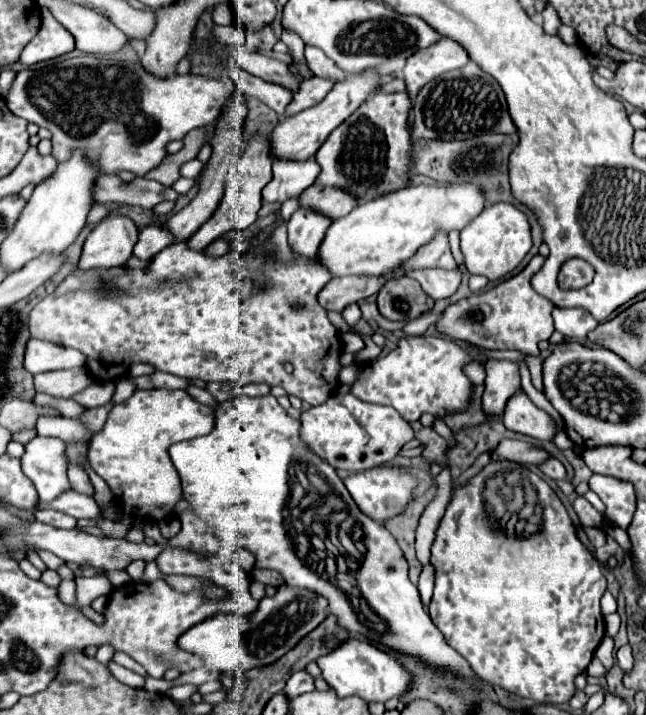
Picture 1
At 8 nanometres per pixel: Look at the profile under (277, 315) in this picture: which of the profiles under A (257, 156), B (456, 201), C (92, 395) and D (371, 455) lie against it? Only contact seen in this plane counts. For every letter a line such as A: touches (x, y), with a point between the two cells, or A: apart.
A: touches (193, 249)
B: touches (324, 265)
C: touches (105, 381)
D: touches (325, 400)

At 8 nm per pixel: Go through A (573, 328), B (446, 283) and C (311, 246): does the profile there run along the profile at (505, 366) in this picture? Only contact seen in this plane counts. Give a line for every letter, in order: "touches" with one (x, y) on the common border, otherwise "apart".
A: apart
B: apart
C: apart

